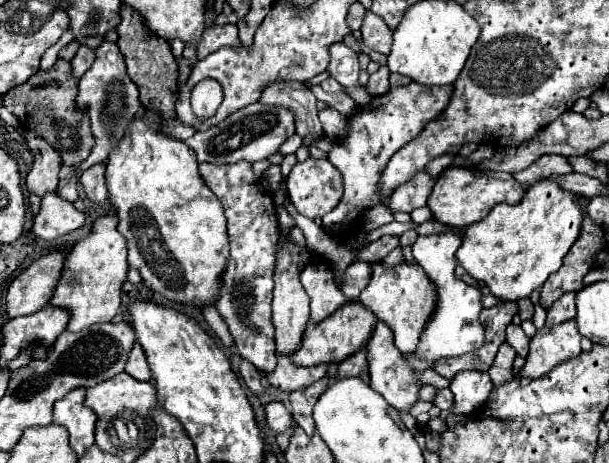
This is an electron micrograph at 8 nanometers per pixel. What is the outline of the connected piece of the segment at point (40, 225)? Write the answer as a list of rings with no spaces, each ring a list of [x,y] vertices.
[[[55,193],[41,199],[41,211],[35,217],[33,233],[43,241],[55,241],[85,223],[85,215]]]

